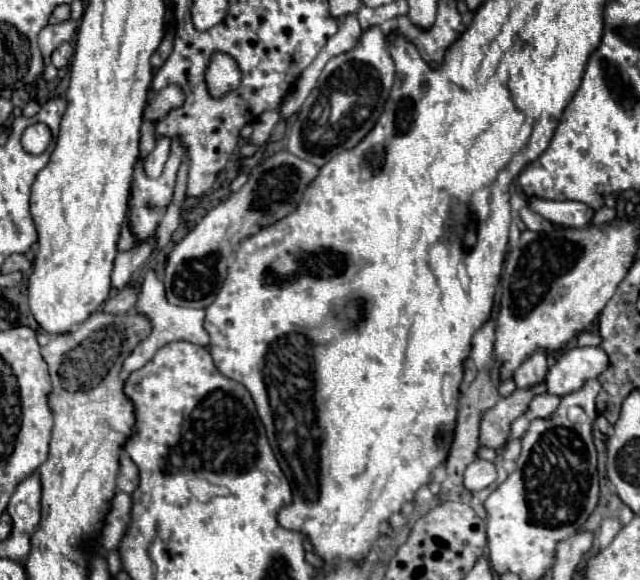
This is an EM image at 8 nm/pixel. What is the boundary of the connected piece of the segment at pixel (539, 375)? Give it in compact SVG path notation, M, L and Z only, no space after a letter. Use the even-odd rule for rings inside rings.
M536 350L514 372L516 386L518 388L530 388L530 384L542 382L546 378L546 372L548 372L548 354L546 354L546 350Z

